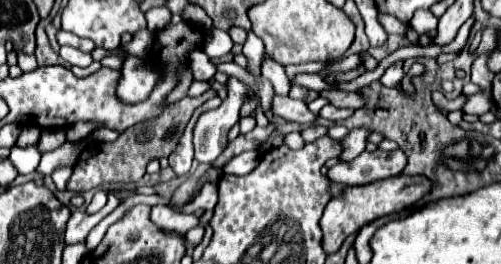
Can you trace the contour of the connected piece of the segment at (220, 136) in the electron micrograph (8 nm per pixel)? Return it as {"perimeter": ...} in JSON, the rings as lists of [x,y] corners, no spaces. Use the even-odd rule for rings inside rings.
{"perimeter":[[[235,77],[227,81],[227,91],[229,95],[221,103],[221,107],[203,113],[195,125],[193,145],[195,145],[195,159],[199,163],[211,165],[225,151],[227,133],[237,123],[239,109],[251,95],[251,91]]]}

